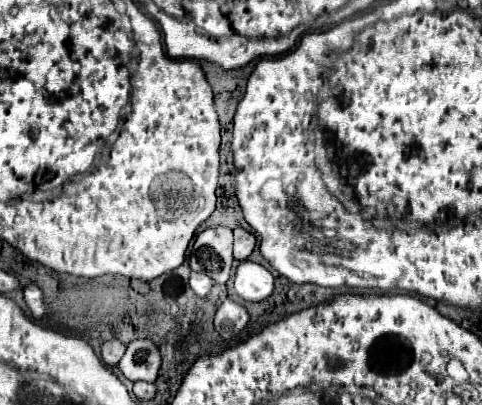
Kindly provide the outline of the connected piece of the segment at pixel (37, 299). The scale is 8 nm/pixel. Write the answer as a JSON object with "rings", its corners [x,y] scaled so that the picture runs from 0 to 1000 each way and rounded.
{"rings":[[[58,701],[50,711],[50,741],[66,770],[71,785],[91,785],[95,780],[95,751],[91,751],[91,726],[75,701]]]}

